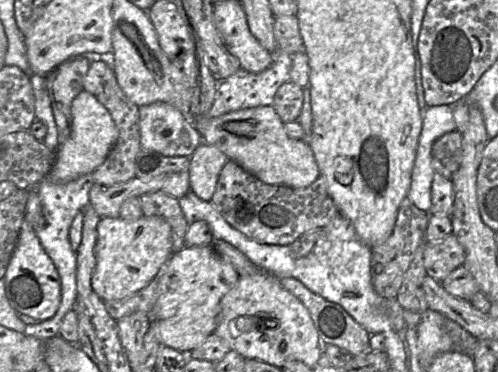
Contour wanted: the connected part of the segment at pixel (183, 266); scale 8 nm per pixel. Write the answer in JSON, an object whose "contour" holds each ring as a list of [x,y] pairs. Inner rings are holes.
{"contour":[[[211,245],[185,246],[172,254],[158,276],[158,290],[150,313],[156,322],[156,340],[162,346],[185,354],[196,349],[214,333],[221,299],[237,284],[239,278],[235,268]]]}

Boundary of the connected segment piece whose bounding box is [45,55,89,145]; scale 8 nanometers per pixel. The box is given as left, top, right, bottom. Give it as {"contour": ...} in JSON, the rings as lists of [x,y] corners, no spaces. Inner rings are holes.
{"contour":[[[78,55],[72,59],[68,59],[57,66],[50,73],[45,75],[46,89],[51,98],[54,119],[58,129],[59,145],[64,143],[71,134],[71,105],[74,98],[83,91],[83,80],[89,69],[89,59],[84,55]]]}

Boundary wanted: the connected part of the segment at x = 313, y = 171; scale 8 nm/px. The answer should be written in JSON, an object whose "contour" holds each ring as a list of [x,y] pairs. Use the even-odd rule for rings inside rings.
{"contour":[[[258,106],[210,117],[207,113],[192,120],[202,141],[216,146],[227,157],[266,184],[305,188],[320,175],[313,151],[304,140],[287,135],[284,122],[272,106]]]}

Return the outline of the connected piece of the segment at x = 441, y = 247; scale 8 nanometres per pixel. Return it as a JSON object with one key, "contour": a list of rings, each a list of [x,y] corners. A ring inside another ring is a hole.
{"contour":[[[453,234],[439,242],[426,243],[424,266],[427,275],[438,283],[441,283],[453,270],[462,266],[464,261],[464,248]]]}

